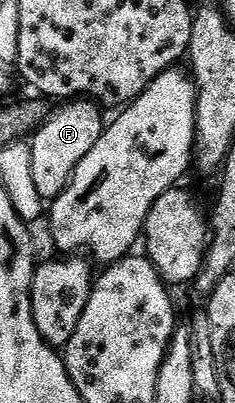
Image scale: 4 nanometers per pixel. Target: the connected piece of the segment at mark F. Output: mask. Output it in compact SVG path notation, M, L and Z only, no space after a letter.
M75 97L49 112L42 126L33 132L29 144L32 151L32 180L36 190L45 201L54 198L70 184L76 165L92 153L92 145L100 141L104 130L103 108L89 97Z

